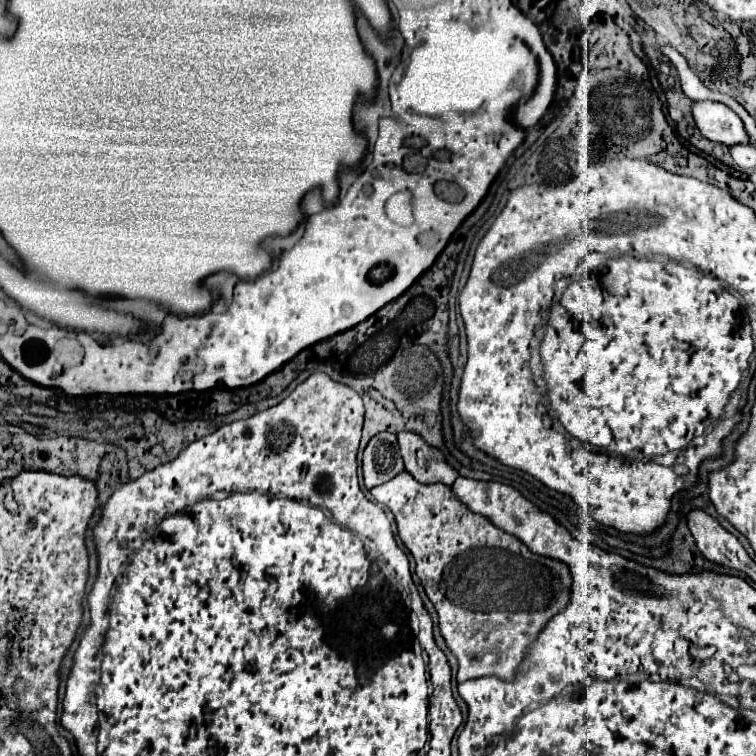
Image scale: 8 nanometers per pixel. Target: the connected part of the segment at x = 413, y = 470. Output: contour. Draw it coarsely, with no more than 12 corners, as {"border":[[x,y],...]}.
{"border":[[398,432],[404,468],[422,484],[452,486],[458,470],[418,432]]}

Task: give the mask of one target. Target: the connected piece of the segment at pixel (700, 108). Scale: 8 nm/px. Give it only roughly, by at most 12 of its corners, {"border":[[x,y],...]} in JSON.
{"border":[[694,102],[702,136],[726,146],[750,142],[740,116],[722,102]]}

